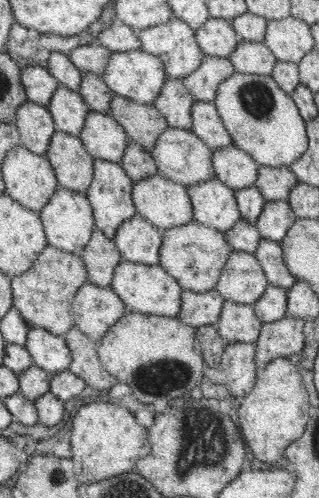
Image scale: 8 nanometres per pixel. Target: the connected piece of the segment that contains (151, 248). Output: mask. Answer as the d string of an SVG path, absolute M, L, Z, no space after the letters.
M138 213L125 221L114 236L123 259L134 263L158 265L162 230L154 227Z

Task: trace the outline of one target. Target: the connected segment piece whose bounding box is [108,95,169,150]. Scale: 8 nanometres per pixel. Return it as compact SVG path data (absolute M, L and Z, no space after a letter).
M120 95L112 96L108 114L111 114L124 127L126 136L131 142L140 143L148 150L154 146L160 134L169 127L164 115L154 105L142 104Z

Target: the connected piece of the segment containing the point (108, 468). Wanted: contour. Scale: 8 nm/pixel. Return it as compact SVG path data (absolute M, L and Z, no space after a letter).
M111 399L81 406L74 417L70 434L70 444L76 460L82 466L84 462L90 464L88 468L94 470L96 480L132 472L136 469L136 462L152 452L148 450L150 444L146 440L146 428L136 422L136 417L123 402Z

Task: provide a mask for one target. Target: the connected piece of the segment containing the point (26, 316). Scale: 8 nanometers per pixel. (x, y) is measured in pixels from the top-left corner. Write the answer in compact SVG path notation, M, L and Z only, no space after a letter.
M47 244L26 272L11 277L12 304L30 327L43 328L61 336L76 326L71 313L72 300L88 282L88 271L80 255Z

